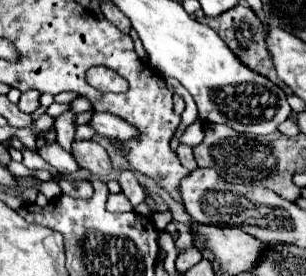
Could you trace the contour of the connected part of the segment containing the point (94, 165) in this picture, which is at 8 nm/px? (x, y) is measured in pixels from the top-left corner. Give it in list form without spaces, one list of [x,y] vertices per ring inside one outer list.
[[[74,141],[72,157],[80,168],[92,171],[96,177],[106,177],[112,171],[112,163],[108,153],[96,141]]]

